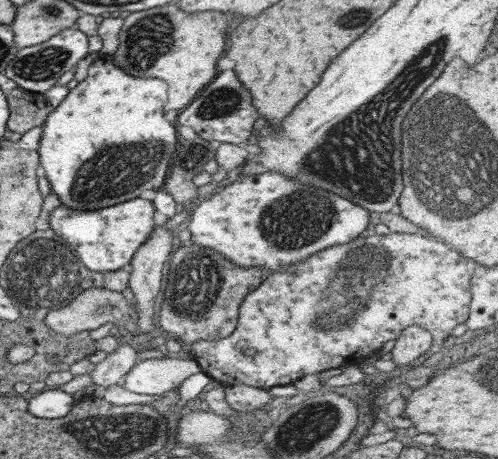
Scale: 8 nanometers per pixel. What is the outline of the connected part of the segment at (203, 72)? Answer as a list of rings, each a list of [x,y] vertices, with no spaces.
[[[175,2],[167,3],[167,6],[155,6],[155,8],[151,7],[147,10],[129,13],[123,19],[116,35],[118,47],[111,54],[111,58],[114,65],[129,76],[165,80],[167,82],[167,102],[165,102],[163,110],[181,110],[215,76],[215,62],[217,62],[217,58],[221,56],[221,52],[225,48],[225,42],[223,42],[225,22],[227,22],[227,18],[219,12],[195,12],[195,14],[187,16]]]

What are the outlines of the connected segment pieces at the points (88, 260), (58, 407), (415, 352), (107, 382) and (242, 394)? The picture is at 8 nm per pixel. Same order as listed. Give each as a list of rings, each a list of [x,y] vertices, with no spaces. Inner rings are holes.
[[[139,197],[91,212],[69,210],[59,205],[49,214],[49,229],[72,246],[83,267],[103,274],[130,264],[133,254],[154,228],[153,212],[152,202]]]
[[[45,388],[27,400],[27,412],[37,418],[61,418],[75,401],[60,389]]]
[[[415,325],[403,329],[390,350],[390,360],[397,366],[411,365],[430,348],[433,336],[429,331]]]
[[[128,345],[117,347],[105,358],[91,367],[89,373],[93,384],[107,387],[119,385],[124,374],[137,362],[136,349]]]
[[[233,385],[224,386],[224,398],[231,409],[238,411],[240,415],[258,411],[259,405],[270,402],[268,389],[259,387]]]

